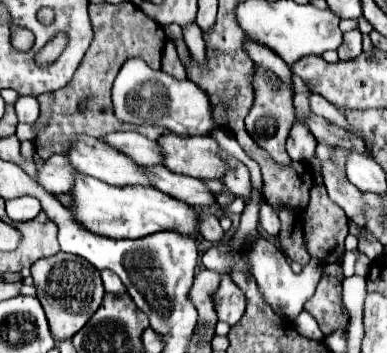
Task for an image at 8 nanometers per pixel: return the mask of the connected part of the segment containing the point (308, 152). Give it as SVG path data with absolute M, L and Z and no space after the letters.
M296 122L290 130L290 136L288 136L288 142L286 142L286 150L290 154L292 160L310 160L314 158L314 150L316 150L316 138L312 136L312 132Z

